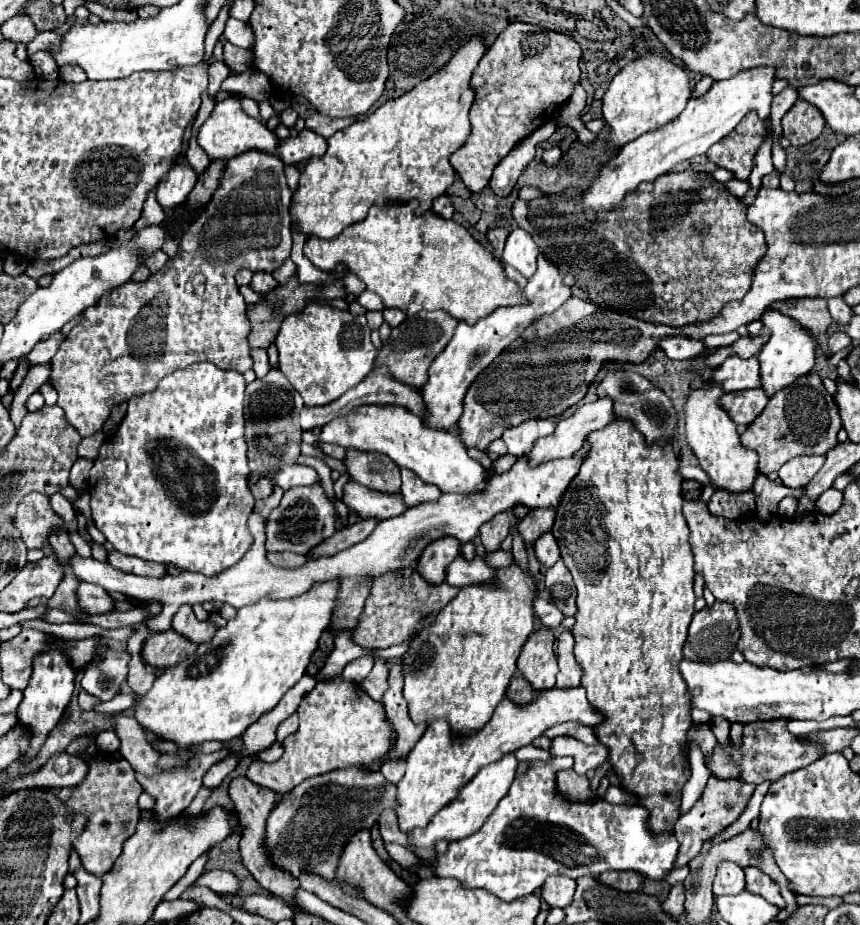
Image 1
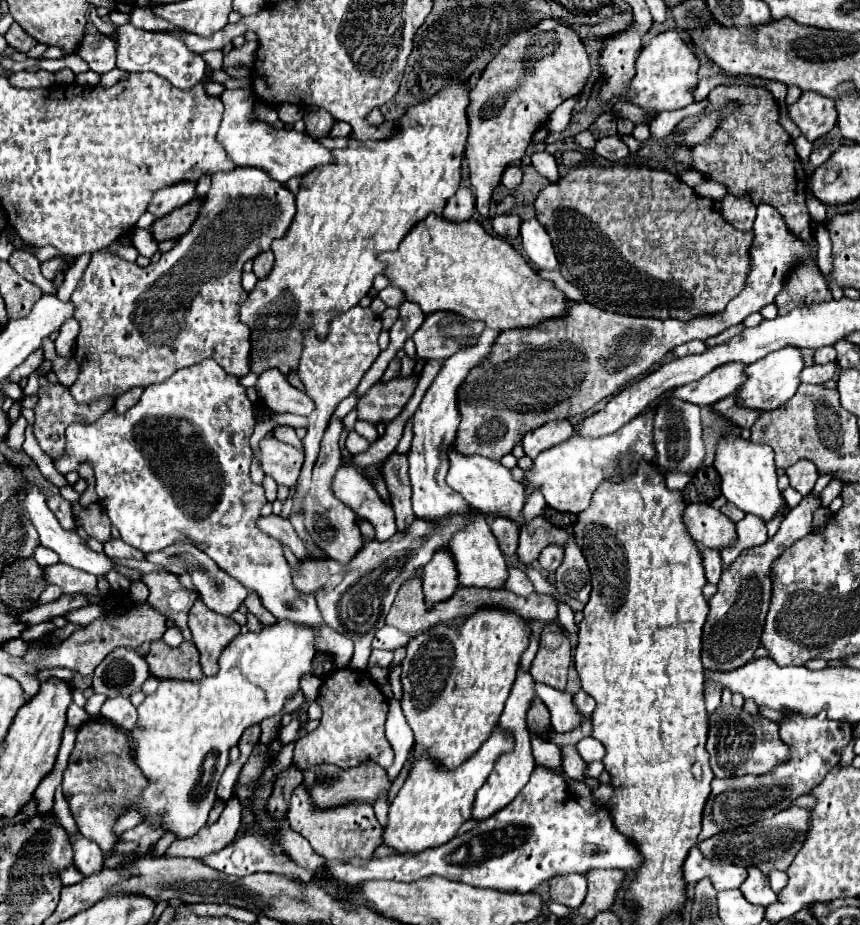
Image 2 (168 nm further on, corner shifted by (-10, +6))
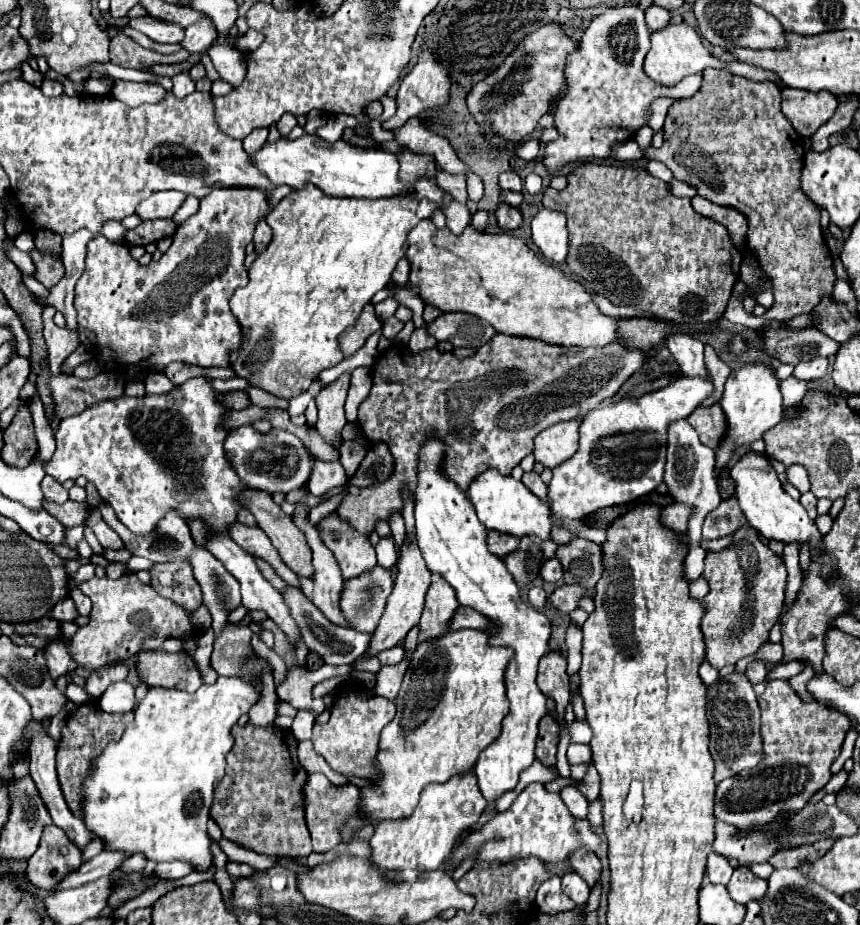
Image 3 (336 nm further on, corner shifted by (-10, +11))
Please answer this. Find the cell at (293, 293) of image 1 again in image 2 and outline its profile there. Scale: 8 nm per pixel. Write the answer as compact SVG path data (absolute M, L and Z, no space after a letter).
M458 84L458 86L448 86L442 92L438 92L436 96L432 96L428 102L416 104L412 108L408 108L406 116L402 116L398 122L398 136L390 138L390 140L382 140L382 142L358 142L358 140L348 140L348 148L344 150L332 150L334 154L334 164L326 164L326 168L316 168L310 174L302 176L300 180L300 192L296 194L296 214L294 220L288 228L288 232L284 234L284 238L274 240L272 242L272 252L274 252L274 266L272 272L258 280L254 290L248 294L248 300L242 304L240 316L242 322L250 326L250 342L252 342L252 350L250 350L250 372L254 374L262 374L268 368L278 368L280 372L284 372L284 376L288 376L290 372L298 370L298 362L300 362L300 354L302 354L302 342L300 342L300 334L304 330L314 330L316 338L324 340L328 336L328 324L336 314L342 314L346 310L350 310L352 306L356 306L372 288L372 282L378 274L384 272L386 264L382 264L378 260L378 254L384 250L396 250L398 244L402 242L402 238L418 224L422 222L428 214L436 214L442 216L442 210L448 202L448 198L452 194L456 194L458 186L460 186L460 162L462 162L462 152L466 146L466 138L468 138L468 118L466 118L466 108L468 108L468 84Z

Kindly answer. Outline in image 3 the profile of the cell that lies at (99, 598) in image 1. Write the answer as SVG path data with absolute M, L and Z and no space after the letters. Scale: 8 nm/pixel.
M64 597L60 603L56 603L56 607L52 607L50 617L58 619L58 621L74 621L78 617L78 613L74 609L74 601L70 597Z

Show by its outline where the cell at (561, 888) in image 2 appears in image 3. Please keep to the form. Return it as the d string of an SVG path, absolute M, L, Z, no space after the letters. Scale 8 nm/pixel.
M566 873L562 875L562 891L576 903L584 905L590 895L590 887L584 883L584 879L578 873Z

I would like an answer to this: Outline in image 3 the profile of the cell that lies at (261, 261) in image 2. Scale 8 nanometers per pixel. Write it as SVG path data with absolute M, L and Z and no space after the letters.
M262 219L262 221L258 223L256 231L254 231L254 245L256 245L256 253L260 255L262 251L266 251L266 249L268 249L268 245L270 245L270 241L272 241L272 229L270 229L270 225Z

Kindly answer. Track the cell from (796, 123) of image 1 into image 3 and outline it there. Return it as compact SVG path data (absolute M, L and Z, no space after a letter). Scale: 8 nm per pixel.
M782 89L782 113L790 119L792 127L804 135L812 137L820 125L824 125L836 111L838 99L828 91L800 91Z

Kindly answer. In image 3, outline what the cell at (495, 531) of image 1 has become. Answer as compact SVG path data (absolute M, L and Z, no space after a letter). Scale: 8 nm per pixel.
M488 531L488 549L498 557L506 557L508 553L516 551L518 541L520 539L512 535L504 535L502 531Z

